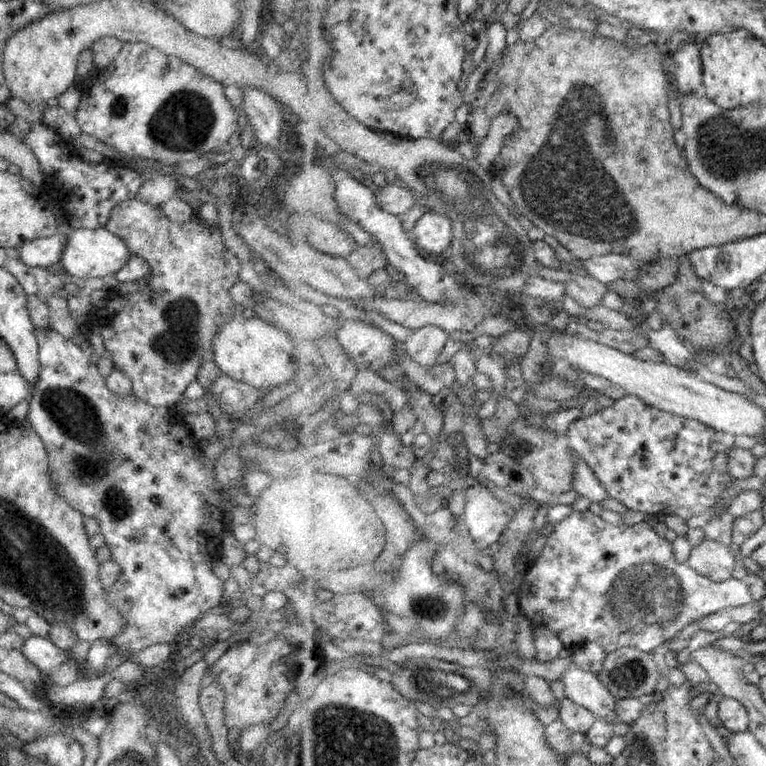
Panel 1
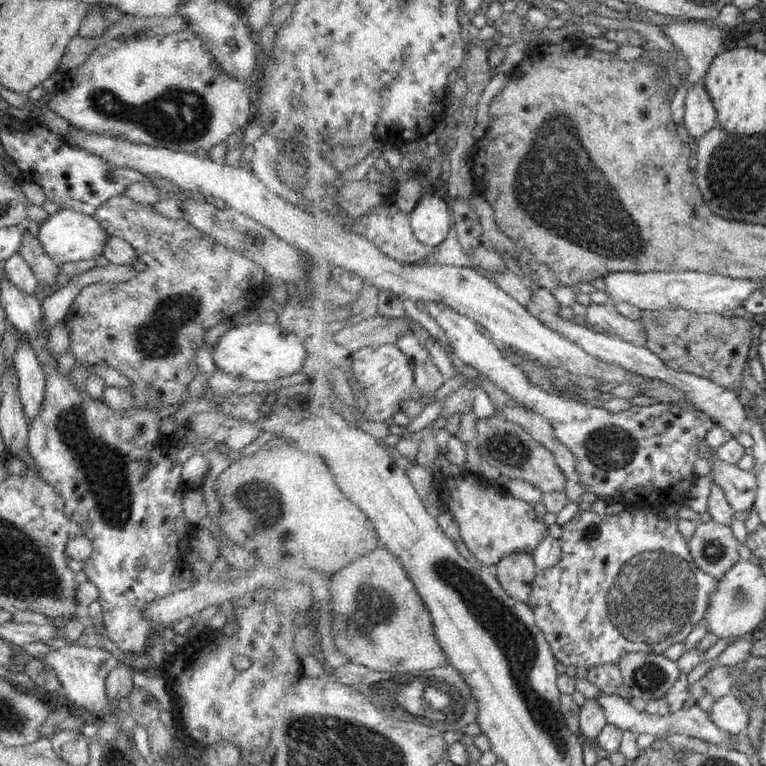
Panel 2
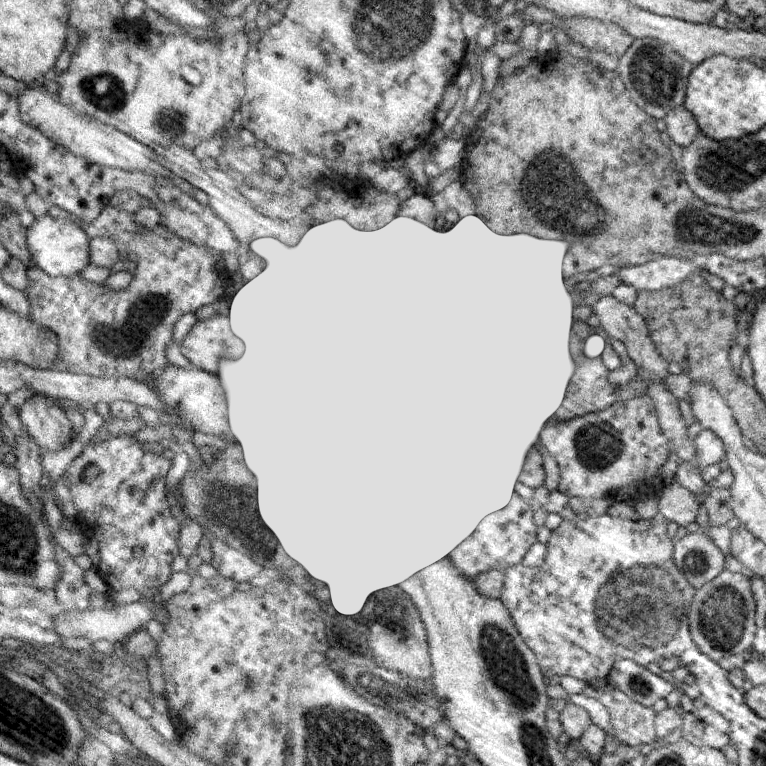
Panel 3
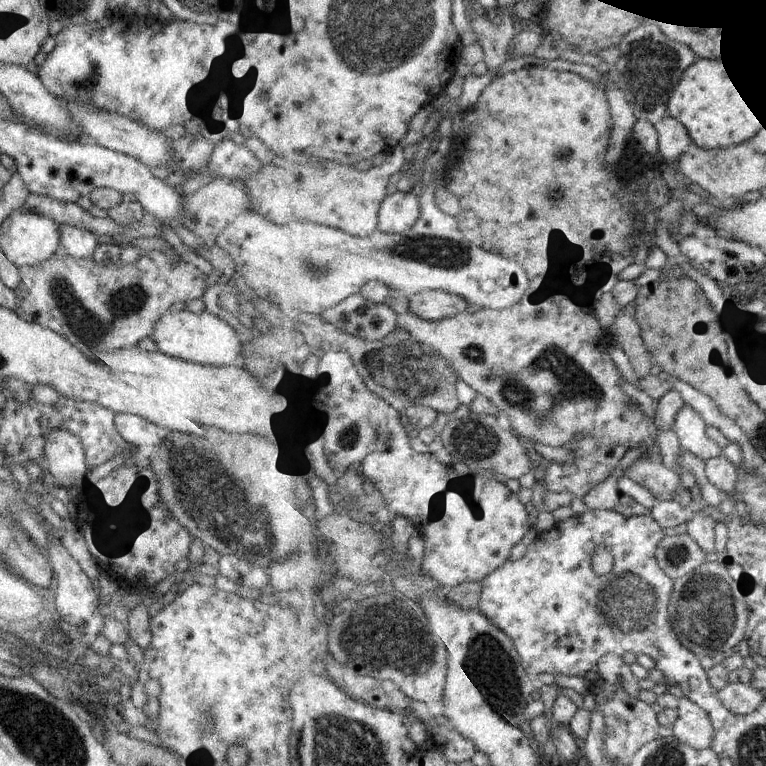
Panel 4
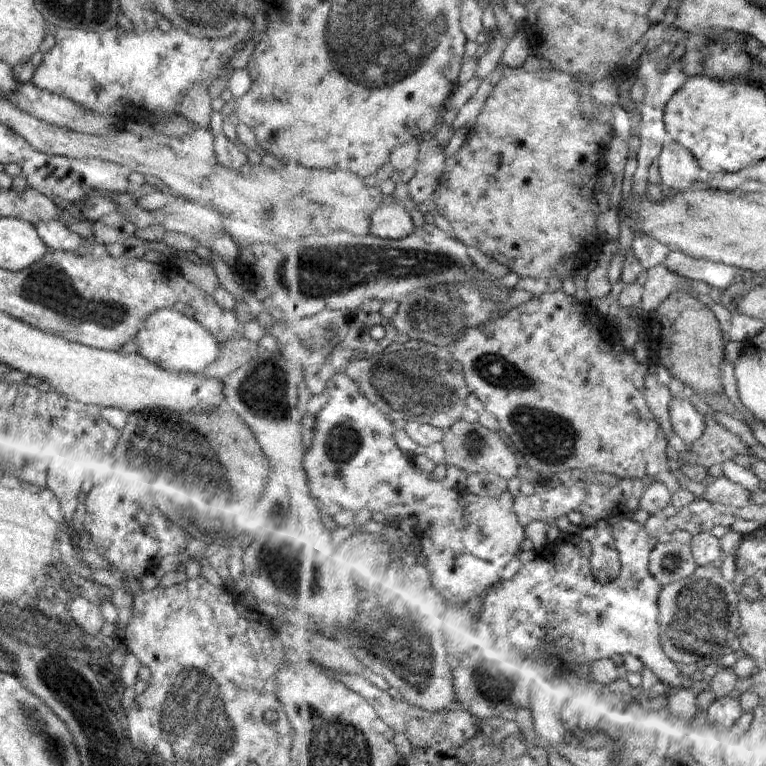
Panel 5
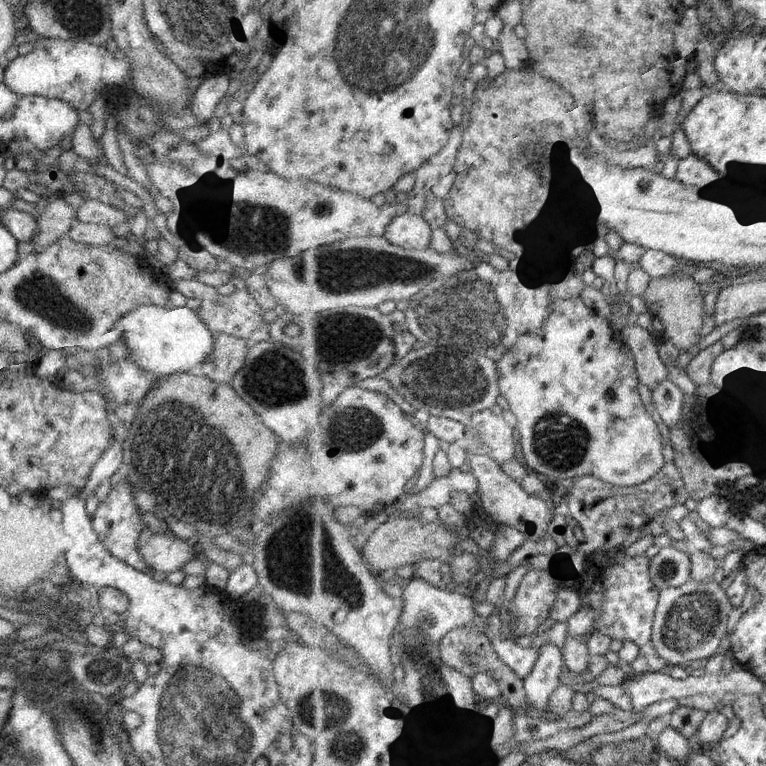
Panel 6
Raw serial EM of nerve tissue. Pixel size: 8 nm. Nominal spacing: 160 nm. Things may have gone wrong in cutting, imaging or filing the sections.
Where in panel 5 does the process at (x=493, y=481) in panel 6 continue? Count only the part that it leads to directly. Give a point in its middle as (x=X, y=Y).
(x=560, y=501)

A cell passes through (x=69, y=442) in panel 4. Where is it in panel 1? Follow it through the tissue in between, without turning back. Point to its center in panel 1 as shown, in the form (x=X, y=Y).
(x=4, y=299)

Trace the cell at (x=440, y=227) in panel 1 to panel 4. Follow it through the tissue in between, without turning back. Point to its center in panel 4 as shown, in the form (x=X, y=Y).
(x=399, y=215)

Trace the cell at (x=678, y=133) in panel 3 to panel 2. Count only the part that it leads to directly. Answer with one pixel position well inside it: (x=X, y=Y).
(x=701, y=116)

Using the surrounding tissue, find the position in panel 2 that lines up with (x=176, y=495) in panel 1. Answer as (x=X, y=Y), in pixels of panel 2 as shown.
(x=169, y=495)

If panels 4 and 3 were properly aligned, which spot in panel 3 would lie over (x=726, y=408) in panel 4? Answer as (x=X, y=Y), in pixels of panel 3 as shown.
(x=734, y=416)

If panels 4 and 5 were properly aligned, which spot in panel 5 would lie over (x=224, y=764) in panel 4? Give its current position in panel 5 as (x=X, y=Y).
(x=221, y=758)

